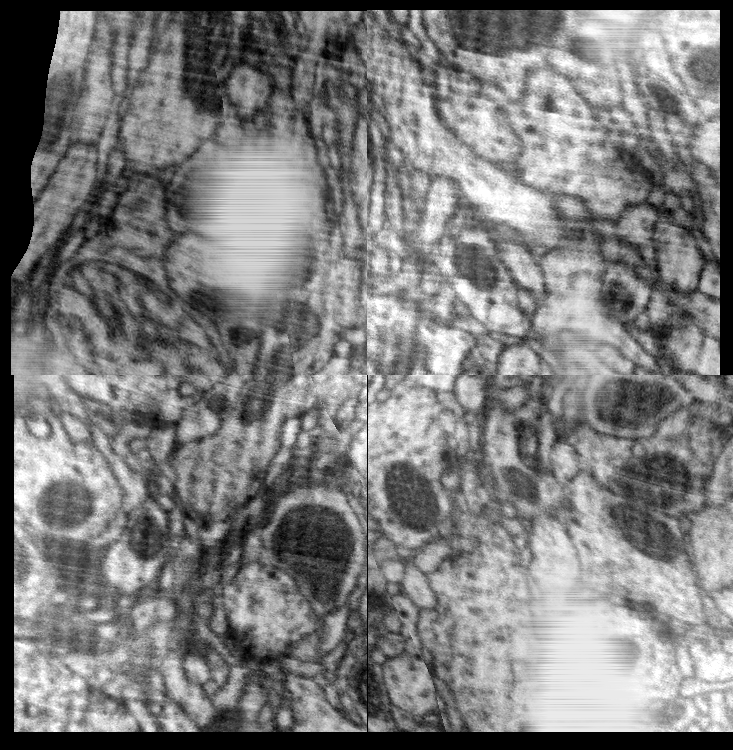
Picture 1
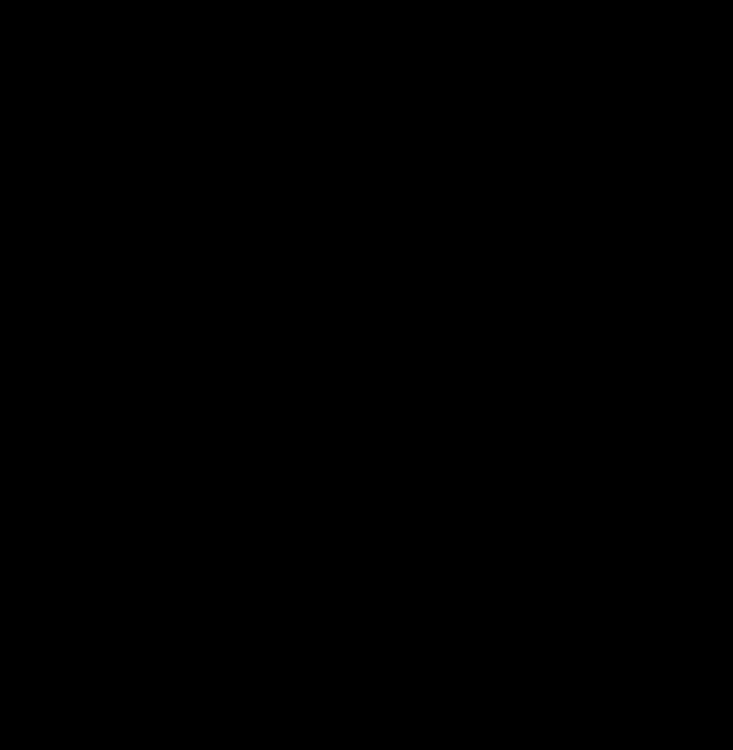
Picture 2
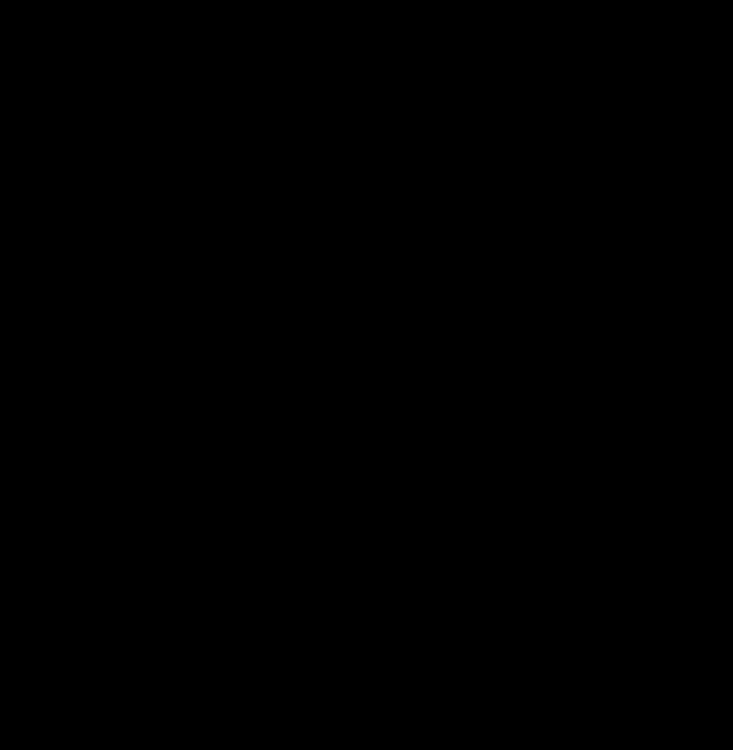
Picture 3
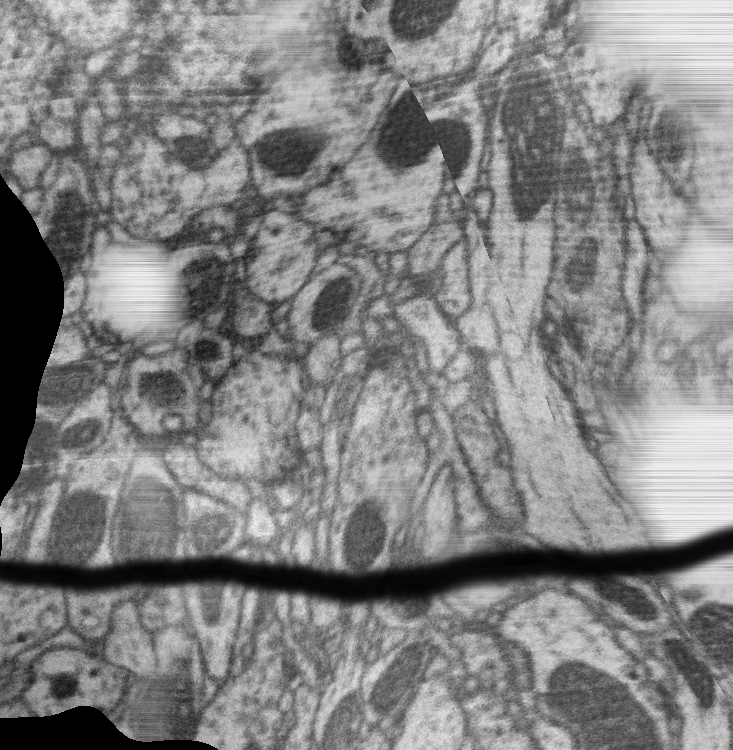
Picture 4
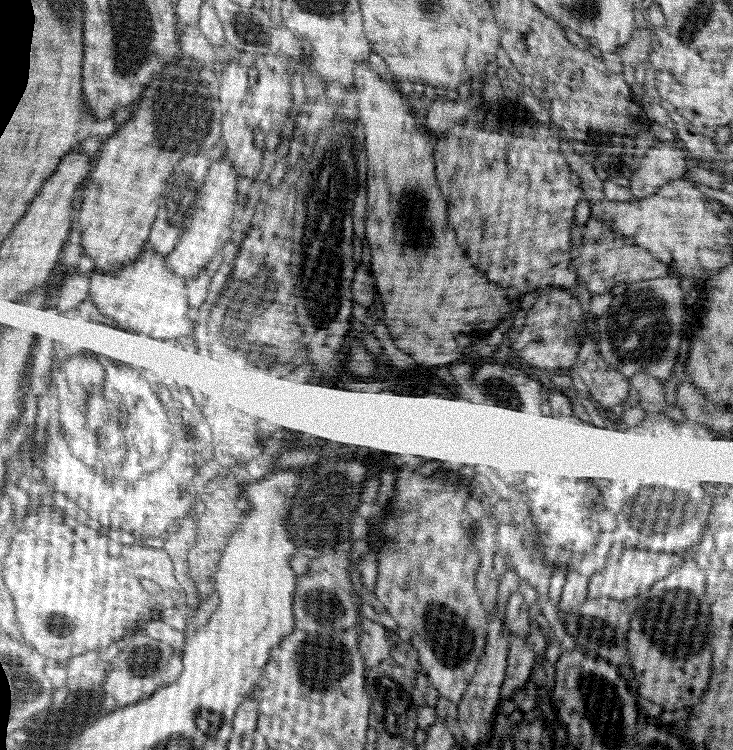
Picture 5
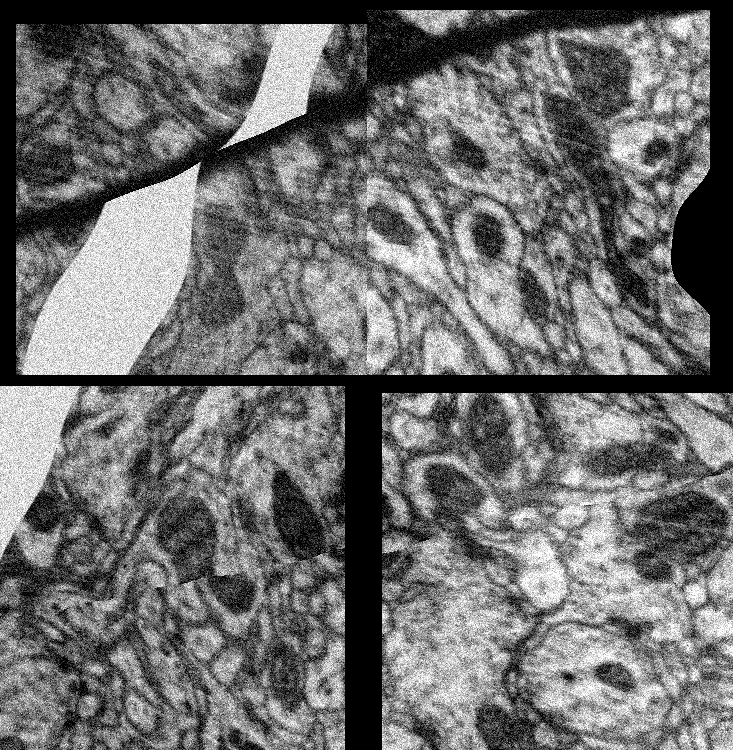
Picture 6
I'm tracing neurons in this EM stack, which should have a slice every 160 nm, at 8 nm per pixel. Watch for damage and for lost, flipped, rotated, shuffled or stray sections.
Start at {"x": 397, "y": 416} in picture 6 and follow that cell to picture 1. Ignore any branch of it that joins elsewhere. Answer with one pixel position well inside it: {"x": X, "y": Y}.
{"x": 469, "y": 389}

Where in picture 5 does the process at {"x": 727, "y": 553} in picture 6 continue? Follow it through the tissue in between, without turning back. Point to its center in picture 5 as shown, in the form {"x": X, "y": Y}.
{"x": 729, "y": 723}

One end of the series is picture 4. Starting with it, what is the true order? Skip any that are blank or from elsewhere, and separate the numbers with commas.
4, 5, 1, 6

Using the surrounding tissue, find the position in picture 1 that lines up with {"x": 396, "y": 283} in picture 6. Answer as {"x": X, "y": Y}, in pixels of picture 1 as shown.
{"x": 460, "y": 314}

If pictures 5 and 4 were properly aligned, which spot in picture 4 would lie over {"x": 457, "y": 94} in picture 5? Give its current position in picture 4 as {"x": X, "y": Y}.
{"x": 379, "y": 54}

